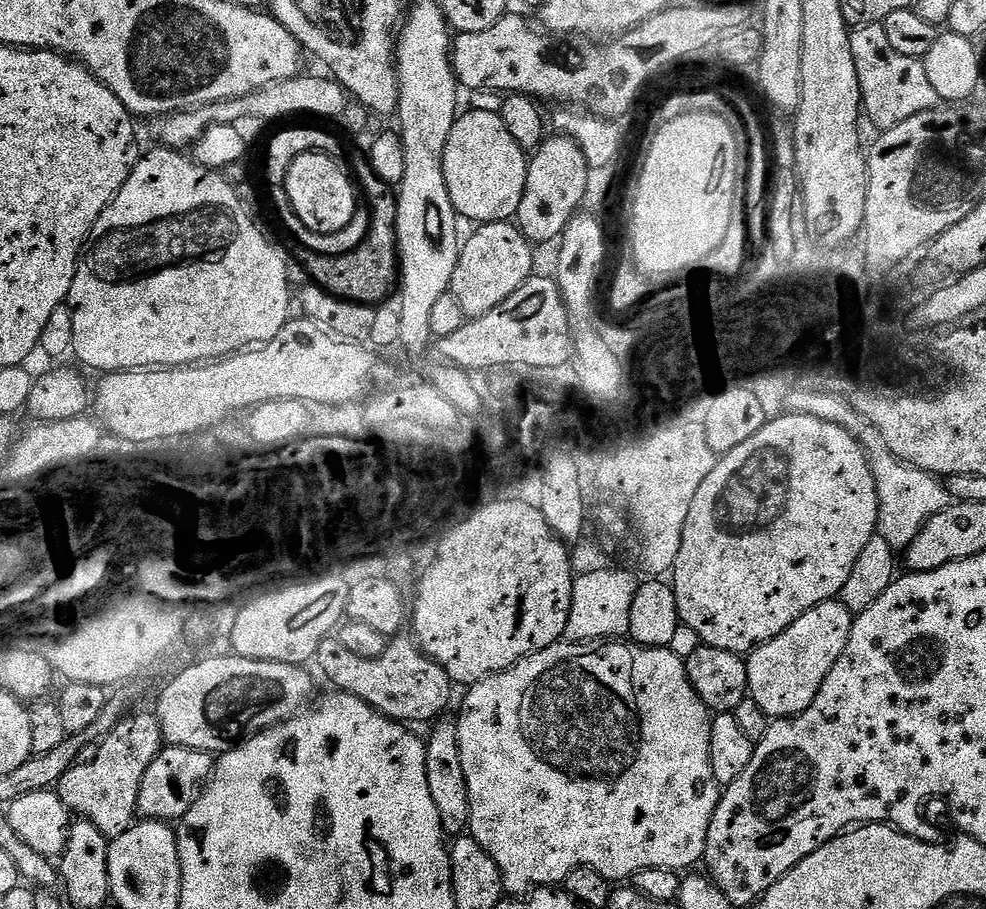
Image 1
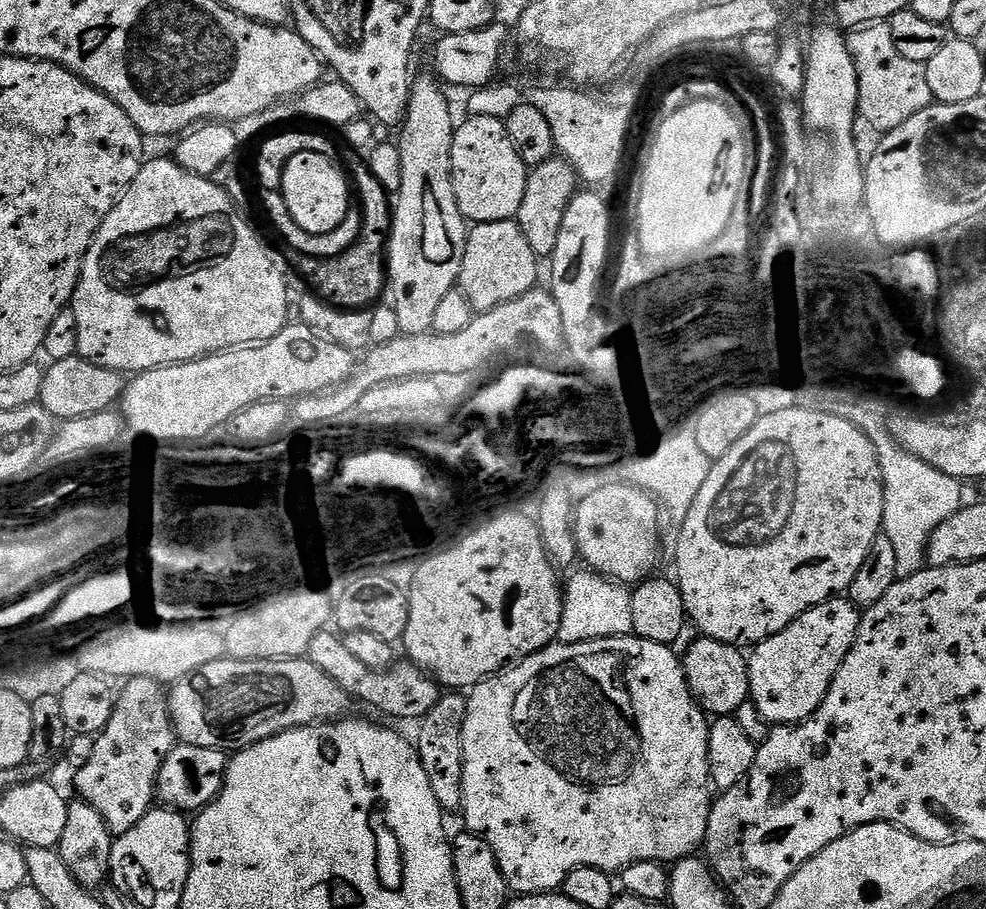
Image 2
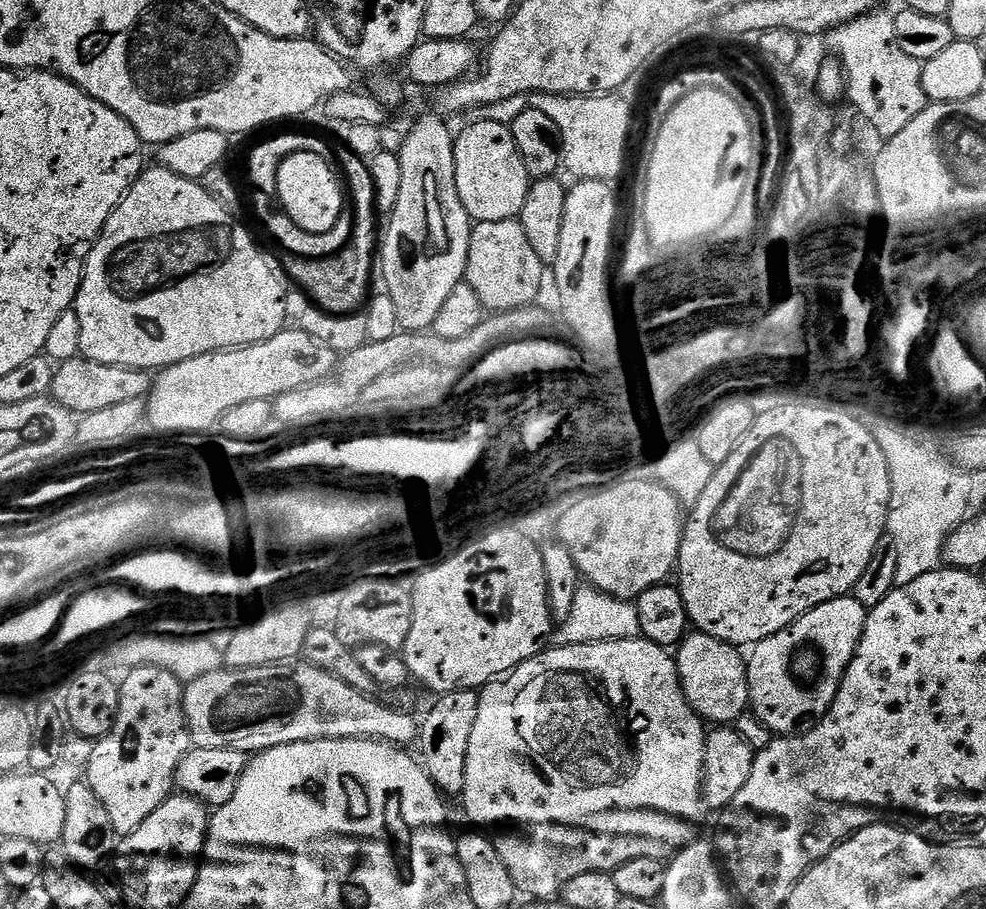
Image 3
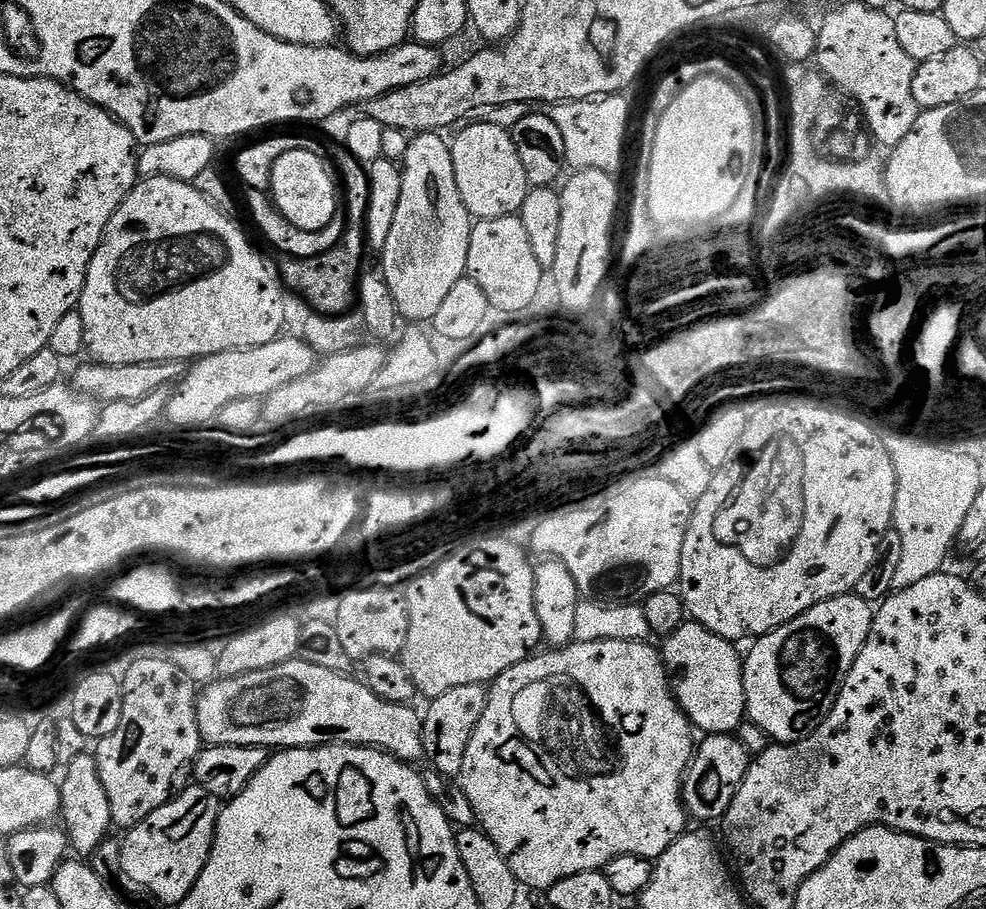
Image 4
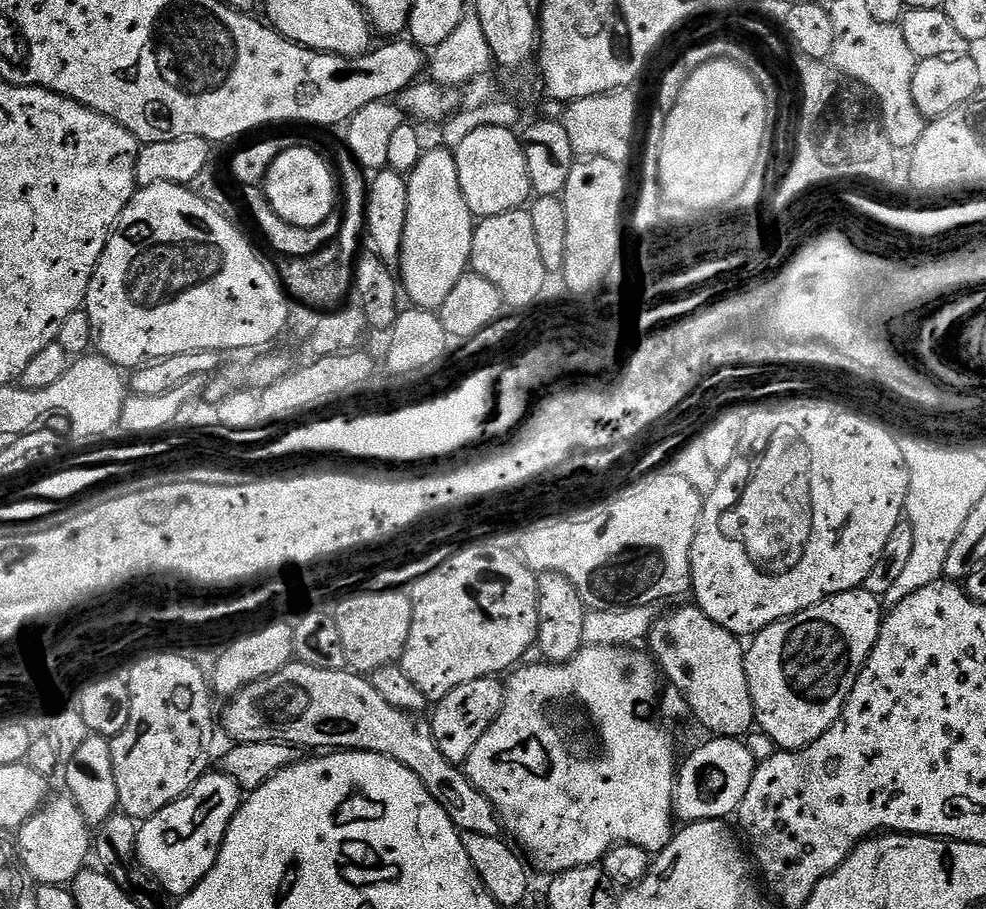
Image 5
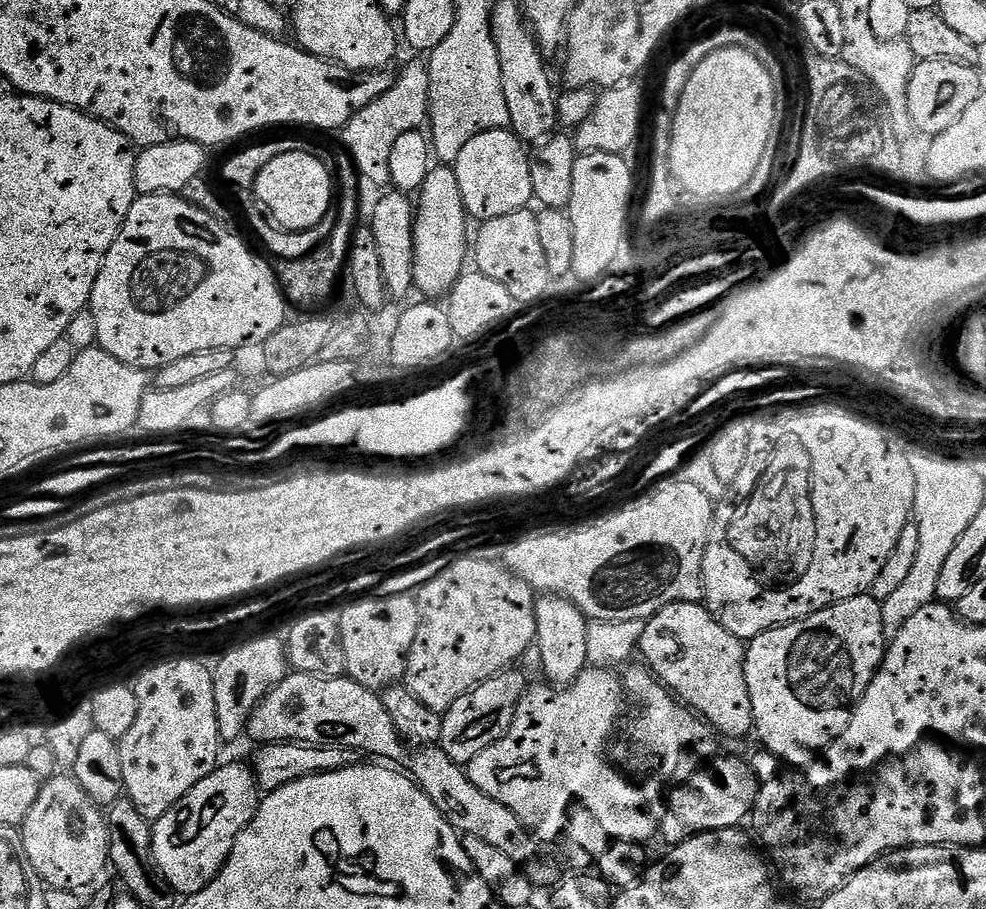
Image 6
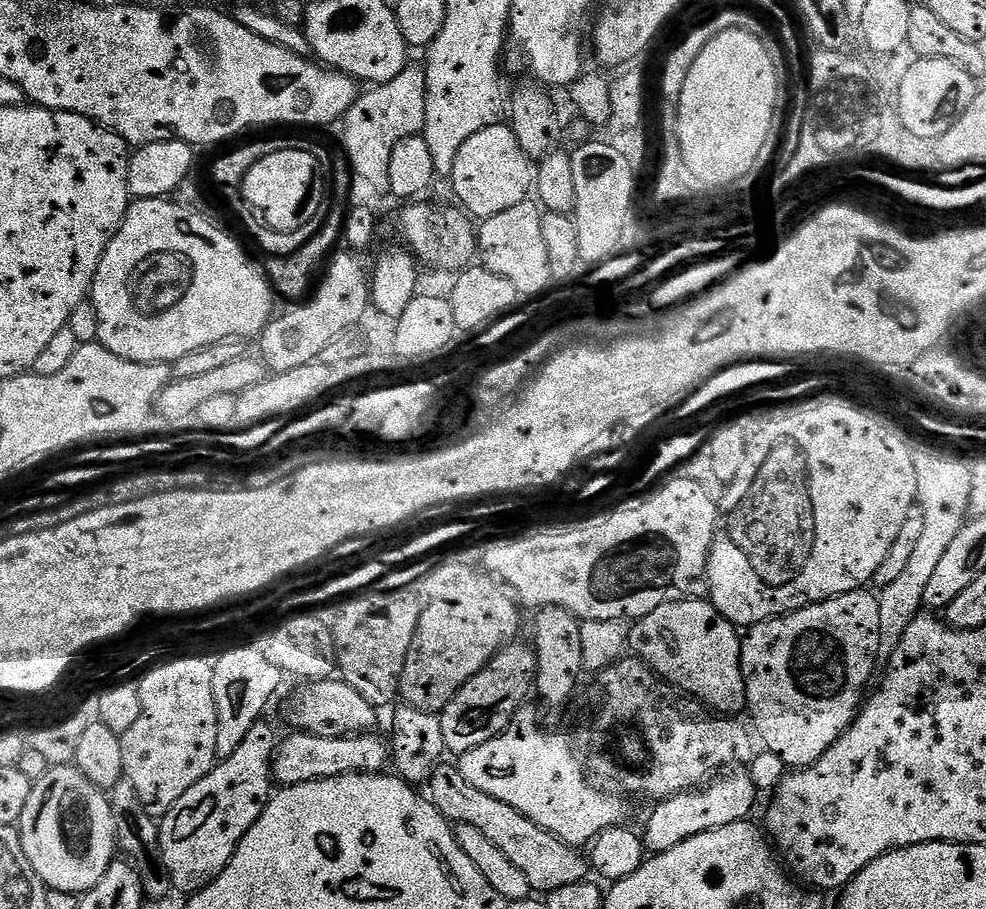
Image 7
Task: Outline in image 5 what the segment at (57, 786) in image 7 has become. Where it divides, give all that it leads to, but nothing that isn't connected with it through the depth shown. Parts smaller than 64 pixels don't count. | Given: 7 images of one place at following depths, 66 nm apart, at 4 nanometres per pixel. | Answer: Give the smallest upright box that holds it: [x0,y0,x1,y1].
[14,794,94,885]

